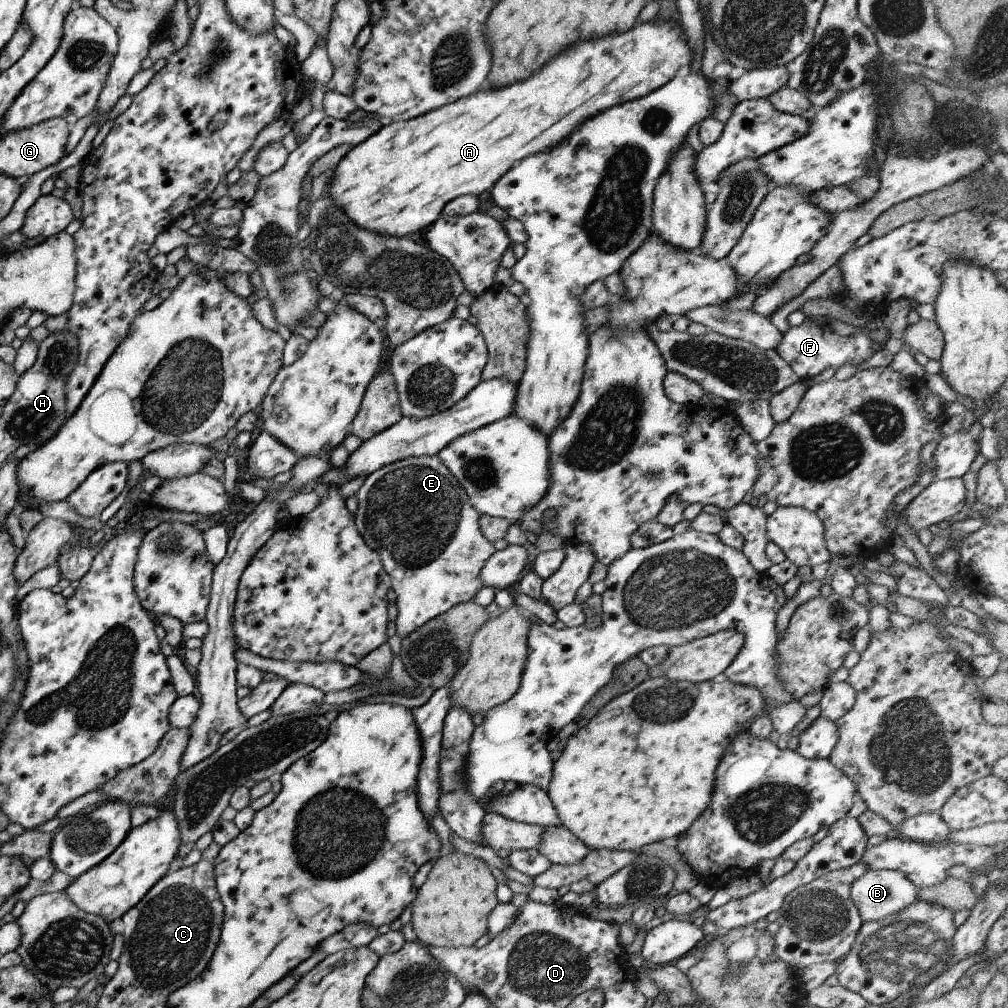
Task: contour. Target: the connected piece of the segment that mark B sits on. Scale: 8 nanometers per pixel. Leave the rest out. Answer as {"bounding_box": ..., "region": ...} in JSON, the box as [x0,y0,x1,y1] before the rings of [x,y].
{"bounding_box":[851,870,920,923],"region":[[[869,870],[852,884],[851,900],[857,907],[862,923],[879,922],[917,904],[920,900],[917,891],[917,887],[901,871]]]}

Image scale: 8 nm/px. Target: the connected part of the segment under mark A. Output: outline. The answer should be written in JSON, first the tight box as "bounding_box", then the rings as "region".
{"bounding_box":[327,20,694,238],"region":[[[652,20],[646,22],[646,24],[640,24],[640,26],[634,26],[632,30],[628,32],[616,32],[616,34],[610,34],[610,36],[604,36],[604,38],[596,38],[596,40],[584,40],[582,44],[576,42],[574,46],[566,48],[562,54],[558,54],[556,58],[552,58],[546,66],[542,66],[542,70],[534,76],[530,76],[528,80],[522,80],[522,82],[514,82],[514,84],[508,84],[504,88],[486,88],[486,90],[480,89],[476,94],[467,96],[466,98],[460,98],[452,104],[447,104],[438,108],[438,110],[431,110],[422,116],[412,118],[412,120],[400,121],[400,122],[385,122],[382,128],[372,134],[369,138],[366,138],[364,142],[357,144],[352,147],[352,150],[340,160],[335,166],[333,175],[331,176],[330,186],[327,186],[328,194],[330,198],[338,204],[340,210],[344,210],[344,214],[362,230],[370,230],[370,232],[376,232],[376,234],[383,234],[393,238],[402,238],[403,236],[419,237],[431,224],[436,222],[436,219],[443,212],[444,206],[448,204],[454,198],[458,196],[470,195],[479,196],[486,190],[491,188],[500,180],[501,176],[504,176],[512,166],[515,166],[520,160],[540,152],[540,150],[546,150],[546,148],[552,148],[556,144],[560,144],[564,138],[570,136],[572,130],[576,130],[576,126],[580,126],[584,120],[596,116],[598,112],[610,108],[610,106],[616,106],[616,104],[622,104],[622,102],[628,102],[630,100],[636,100],[636,98],[642,98],[650,92],[654,92],[657,88],[664,86],[667,82],[670,82],[672,78],[676,77],[676,71],[680,70],[682,66],[688,66],[694,62],[694,52],[690,50],[688,42],[683,38],[682,30],[680,25],[670,24],[668,20]]]}

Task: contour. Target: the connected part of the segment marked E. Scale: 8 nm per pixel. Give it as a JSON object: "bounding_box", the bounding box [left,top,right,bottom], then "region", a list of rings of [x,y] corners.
{"bounding_box":[355,455,496,640],"region":[[[438,455],[433,456],[419,456],[410,457],[404,460],[394,462],[394,464],[388,464],[376,472],[372,472],[370,476],[367,476],[361,487],[356,493],[358,500],[358,510],[355,513],[355,523],[358,532],[364,538],[366,546],[372,548],[374,552],[378,552],[380,560],[383,562],[384,570],[388,573],[391,580],[391,588],[396,593],[395,604],[397,606],[398,614],[395,620],[397,633],[402,640],[409,634],[412,634],[414,630],[418,630],[420,626],[427,624],[429,620],[436,618],[439,614],[444,614],[447,610],[450,610],[457,604],[472,601],[476,593],[484,586],[482,580],[480,580],[480,572],[484,568],[485,562],[496,552],[494,545],[488,542],[482,534],[480,528],[480,513],[471,505],[467,492],[463,489],[463,486],[458,482],[458,479],[442,464]]]}

